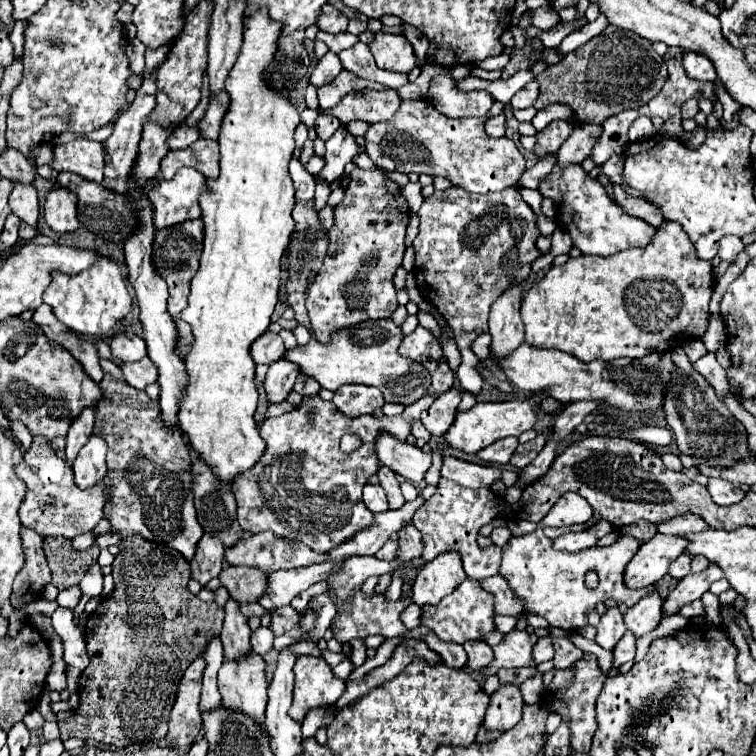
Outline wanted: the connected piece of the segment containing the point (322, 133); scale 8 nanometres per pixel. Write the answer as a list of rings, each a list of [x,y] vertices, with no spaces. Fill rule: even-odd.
[[[322,115],[322,117],[318,117],[316,119],[316,123],[314,123],[314,129],[316,129],[316,133],[318,133],[318,137],[322,139],[322,141],[328,141],[334,133],[336,133],[336,129],[340,127],[340,121],[336,121],[336,117],[332,115]]]

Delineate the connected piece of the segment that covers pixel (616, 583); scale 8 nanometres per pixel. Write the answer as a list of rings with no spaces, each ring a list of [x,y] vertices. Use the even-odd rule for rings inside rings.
[[[540,523],[534,533],[512,537],[502,547],[500,575],[508,581],[514,595],[522,599],[524,611],[544,617],[550,623],[550,627],[558,627],[566,633],[570,631],[578,633],[588,623],[586,611],[594,609],[596,603],[614,599],[618,603],[624,603],[626,607],[632,607],[642,595],[656,591],[656,587],[634,591],[634,589],[628,589],[622,581],[626,563],[636,555],[640,547],[640,543],[634,537],[620,535],[614,545],[590,547],[590,549],[584,549],[582,553],[566,553],[566,551],[556,551],[542,529],[544,525]],[[588,571],[594,571],[600,579],[596,589],[588,589],[584,585],[584,575]]]

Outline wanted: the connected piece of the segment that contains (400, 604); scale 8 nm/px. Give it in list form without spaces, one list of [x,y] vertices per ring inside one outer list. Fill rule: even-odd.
[[[350,557],[342,563],[338,571],[334,571],[328,577],[328,587],[334,591],[334,597],[336,597],[336,617],[332,619],[332,625],[330,625],[336,641],[350,643],[352,639],[364,639],[368,635],[384,635],[388,639],[398,635],[408,635],[408,631],[400,621],[400,613],[406,609],[406,605],[412,603],[412,597],[390,601],[384,593],[378,593],[378,595],[362,593],[362,585],[368,577],[391,573],[401,566],[403,563],[396,559],[387,562],[376,557]]]

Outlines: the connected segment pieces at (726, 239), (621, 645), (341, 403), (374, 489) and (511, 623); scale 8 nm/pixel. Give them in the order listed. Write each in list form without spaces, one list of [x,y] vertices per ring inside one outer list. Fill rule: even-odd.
[[[726,235],[719,241],[718,255],[723,261],[734,261],[737,255],[744,249],[739,237]]]
[[[626,631],[624,637],[618,641],[618,645],[612,651],[614,653],[614,667],[620,667],[626,661],[632,661],[634,651],[636,651],[636,637],[630,631]]]
[[[342,385],[336,393],[332,403],[340,413],[358,417],[364,413],[372,413],[374,409],[380,409],[384,405],[384,397],[380,389],[368,387],[368,385]]]
[[[366,485],[364,487],[364,505],[372,511],[372,513],[380,513],[388,509],[388,501],[386,501],[386,493],[380,485]]]
[[[496,615],[494,617],[494,625],[496,625],[496,631],[500,633],[508,633],[516,627],[516,617],[504,617],[504,615]]]

